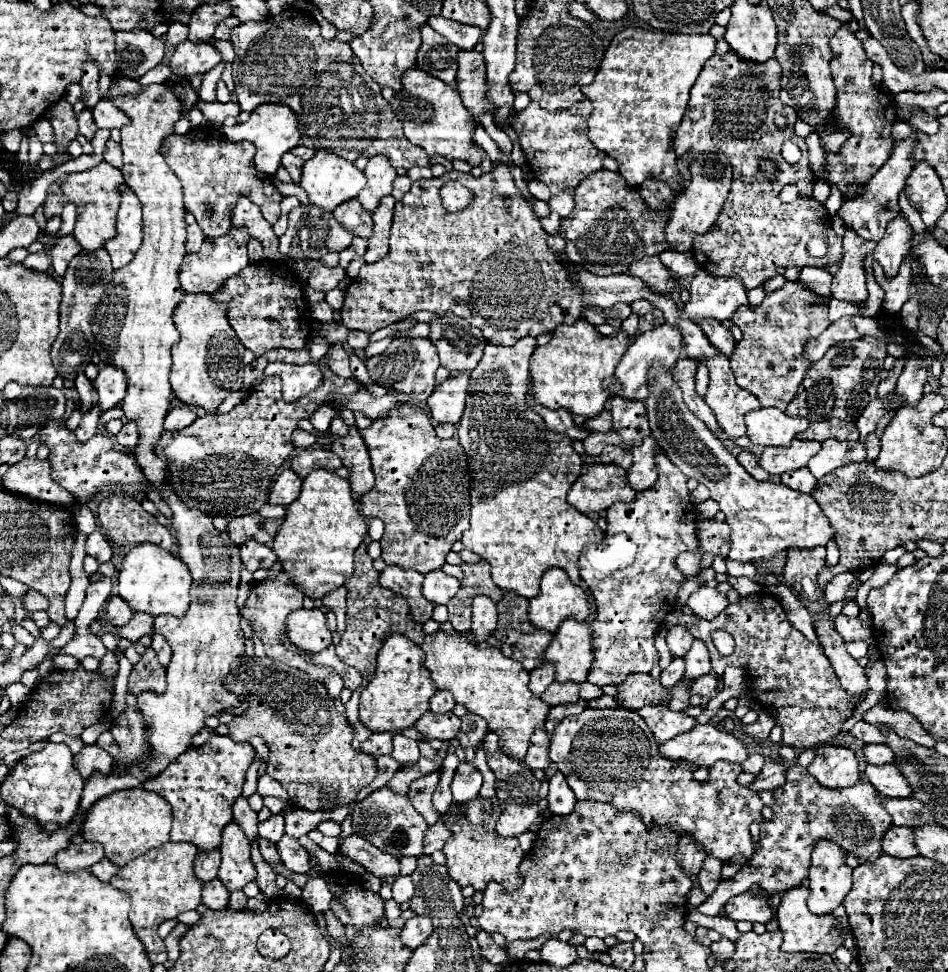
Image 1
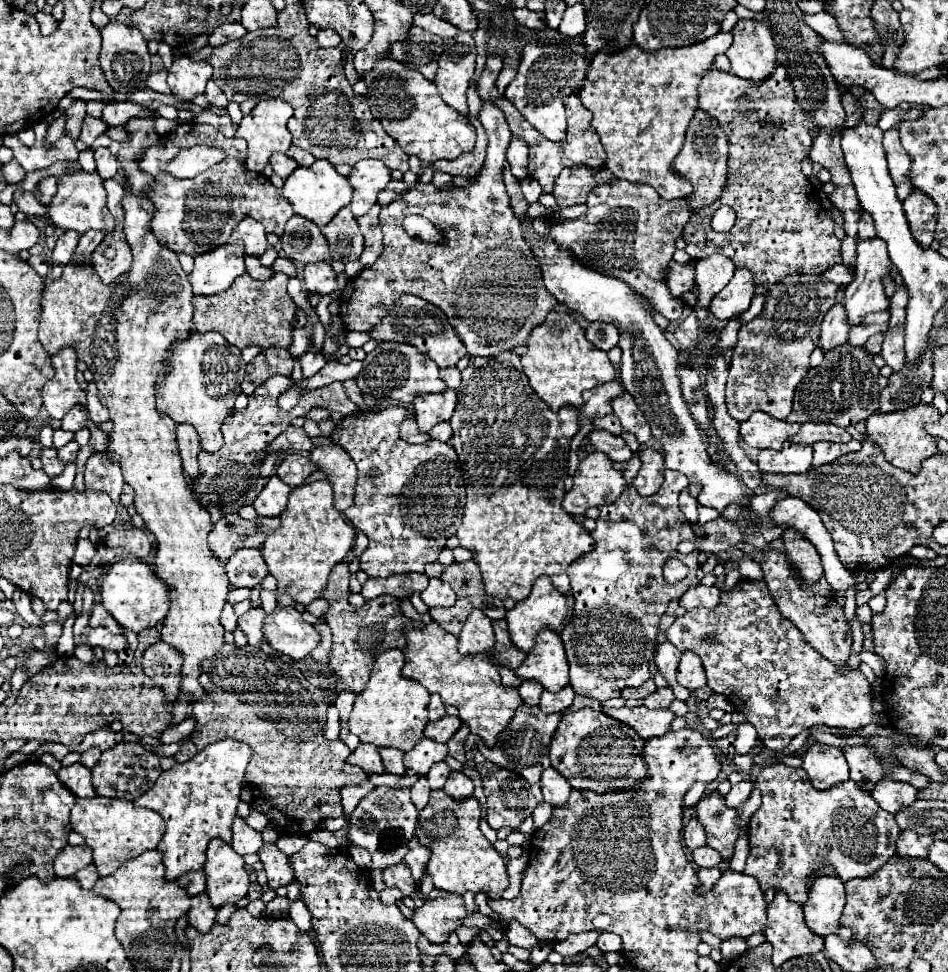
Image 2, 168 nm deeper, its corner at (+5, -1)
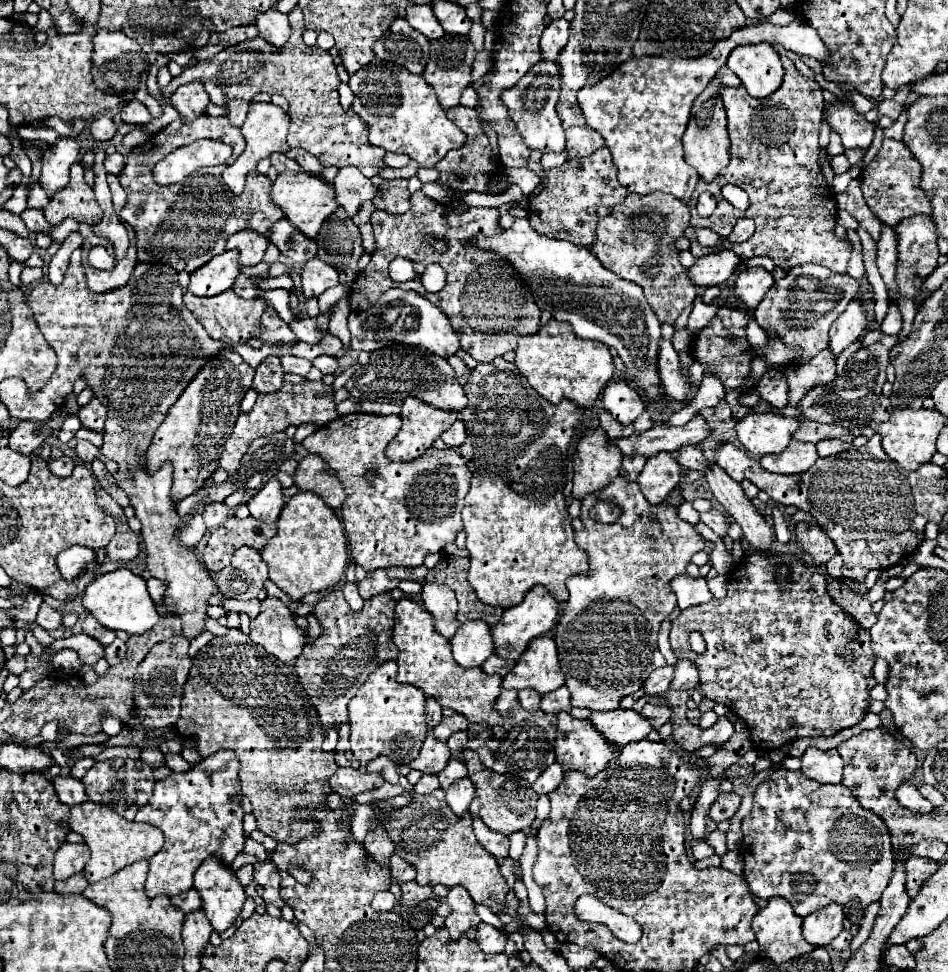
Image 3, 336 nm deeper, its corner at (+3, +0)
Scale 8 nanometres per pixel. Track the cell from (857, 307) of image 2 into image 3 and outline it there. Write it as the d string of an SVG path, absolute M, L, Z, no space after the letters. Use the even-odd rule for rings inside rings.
M852 299L844 313L832 323L830 327L830 349L834 355L840 355L842 349L846 349L850 343L854 343L862 331L866 329L868 315L866 305L862 299Z

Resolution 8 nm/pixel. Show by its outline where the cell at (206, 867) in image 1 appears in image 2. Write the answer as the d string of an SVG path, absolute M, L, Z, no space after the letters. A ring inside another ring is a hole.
M198 870L198 872L188 872L184 876L178 878L178 884L182 888L186 888L188 896L198 896L206 890L206 876L204 876L204 870Z

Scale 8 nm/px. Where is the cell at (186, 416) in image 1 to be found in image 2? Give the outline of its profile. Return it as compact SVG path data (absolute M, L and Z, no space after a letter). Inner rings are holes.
M178 424L176 434L178 434L178 446L180 446L184 472L188 478L198 480L198 458L196 458L200 452L198 434L196 434L194 426L190 426L190 424Z

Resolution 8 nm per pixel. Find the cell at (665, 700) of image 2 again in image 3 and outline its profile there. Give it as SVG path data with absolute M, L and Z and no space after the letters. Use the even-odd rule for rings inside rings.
M646 703L640 711L642 715L646 717L652 717L652 721L656 721L656 729L660 729L660 725L664 725L670 715L672 715L672 709L668 705L654 705L654 703Z

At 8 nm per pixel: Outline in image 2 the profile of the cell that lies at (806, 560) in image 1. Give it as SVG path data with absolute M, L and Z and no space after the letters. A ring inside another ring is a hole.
M788 528L782 540L784 540L786 556L802 576L802 582L806 586L816 584L818 578L822 576L822 560L818 558L818 550L814 550L814 546L810 546L810 542L806 542L806 538L798 534L798 530Z

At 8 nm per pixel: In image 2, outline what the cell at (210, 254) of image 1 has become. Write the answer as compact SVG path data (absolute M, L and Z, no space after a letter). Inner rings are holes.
M232 242L220 246L212 252L200 254L194 258L194 272L188 276L194 294L218 294L234 282L240 274L244 274L244 250L242 242Z

